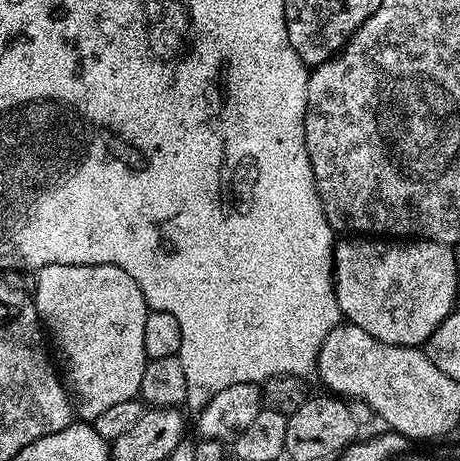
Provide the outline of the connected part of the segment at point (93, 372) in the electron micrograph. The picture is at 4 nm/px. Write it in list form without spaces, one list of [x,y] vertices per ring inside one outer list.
[[[49,264],[41,266],[35,277],[33,304],[39,313],[54,349],[63,357],[61,374],[73,395],[73,410],[80,419],[94,420],[110,406],[122,404],[130,398],[139,398],[141,376],[145,373],[148,356],[145,352],[145,320],[149,307],[137,280],[129,272],[109,264]]]

